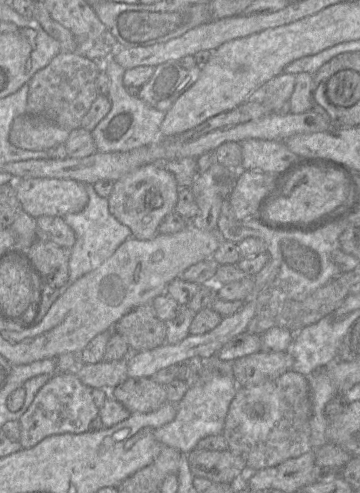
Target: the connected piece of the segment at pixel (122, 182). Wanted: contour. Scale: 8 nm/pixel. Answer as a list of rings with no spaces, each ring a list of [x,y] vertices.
[[[145,164],[114,182],[108,196],[110,213],[122,224],[129,227],[132,237],[139,240],[150,240],[159,233],[159,225],[165,218],[163,206],[153,207],[150,194],[158,194],[159,186],[167,185],[167,171],[162,164]]]

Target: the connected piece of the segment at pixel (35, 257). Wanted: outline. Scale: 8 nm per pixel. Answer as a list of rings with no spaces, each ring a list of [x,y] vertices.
[[[36,239],[27,249],[25,256],[40,272],[42,280],[45,279],[55,288],[63,289],[69,283],[69,250],[51,242]]]

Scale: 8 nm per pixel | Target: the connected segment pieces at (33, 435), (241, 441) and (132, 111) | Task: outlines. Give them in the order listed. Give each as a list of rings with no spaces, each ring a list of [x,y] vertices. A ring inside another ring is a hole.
[[[74,371],[55,373],[37,392],[27,411],[20,417],[19,443],[22,448],[27,449],[52,435],[89,431],[90,423],[99,415],[109,395],[107,390],[84,385]]]
[[[289,370],[271,381],[251,387],[239,387],[230,404],[222,435],[228,449],[244,459],[247,473],[255,472],[311,451],[311,416],[308,377]],[[255,403],[262,403],[265,407],[261,418],[248,416],[248,408]]]
[[[113,57],[100,62],[109,78],[108,98],[111,101],[109,113],[91,131],[97,152],[125,152],[154,142],[159,136],[161,123],[166,112],[159,111],[140,99],[128,94],[123,83],[126,71]]]

